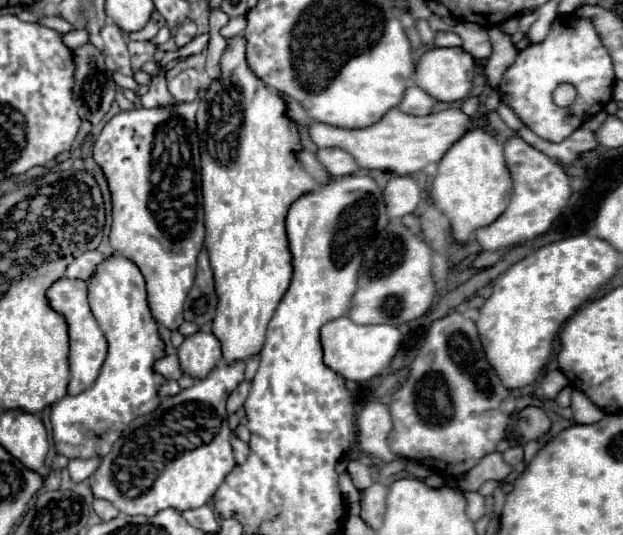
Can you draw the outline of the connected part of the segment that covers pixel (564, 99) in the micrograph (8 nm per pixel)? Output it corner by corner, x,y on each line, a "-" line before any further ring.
568,83
560,85
560,87
554,91
554,101
556,101
556,105
560,105
560,107
572,105
574,99
576,99
576,89
574,89
572,85
568,85

